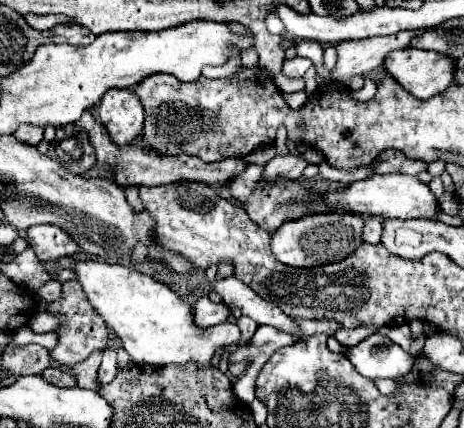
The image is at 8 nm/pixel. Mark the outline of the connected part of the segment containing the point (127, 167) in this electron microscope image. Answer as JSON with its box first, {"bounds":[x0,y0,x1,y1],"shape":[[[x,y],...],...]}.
{"bounds":[76,111,246,189],"shape":[[[86,111],[76,125],[78,125],[78,129],[84,129],[90,135],[90,141],[94,145],[98,163],[100,165],[108,163],[112,167],[114,181],[120,187],[124,187],[124,185],[168,185],[168,183],[176,183],[176,181],[204,181],[204,183],[208,183],[212,187],[220,187],[222,189],[226,185],[226,181],[230,181],[238,171],[242,171],[246,167],[246,161],[244,159],[236,159],[236,157],[230,157],[230,159],[218,161],[218,163],[204,163],[198,157],[186,157],[186,155],[162,157],[160,153],[140,149],[134,143],[130,143],[130,145],[114,145],[114,141],[110,141],[110,135],[106,133],[106,129],[94,119],[94,115],[90,111]]]}

